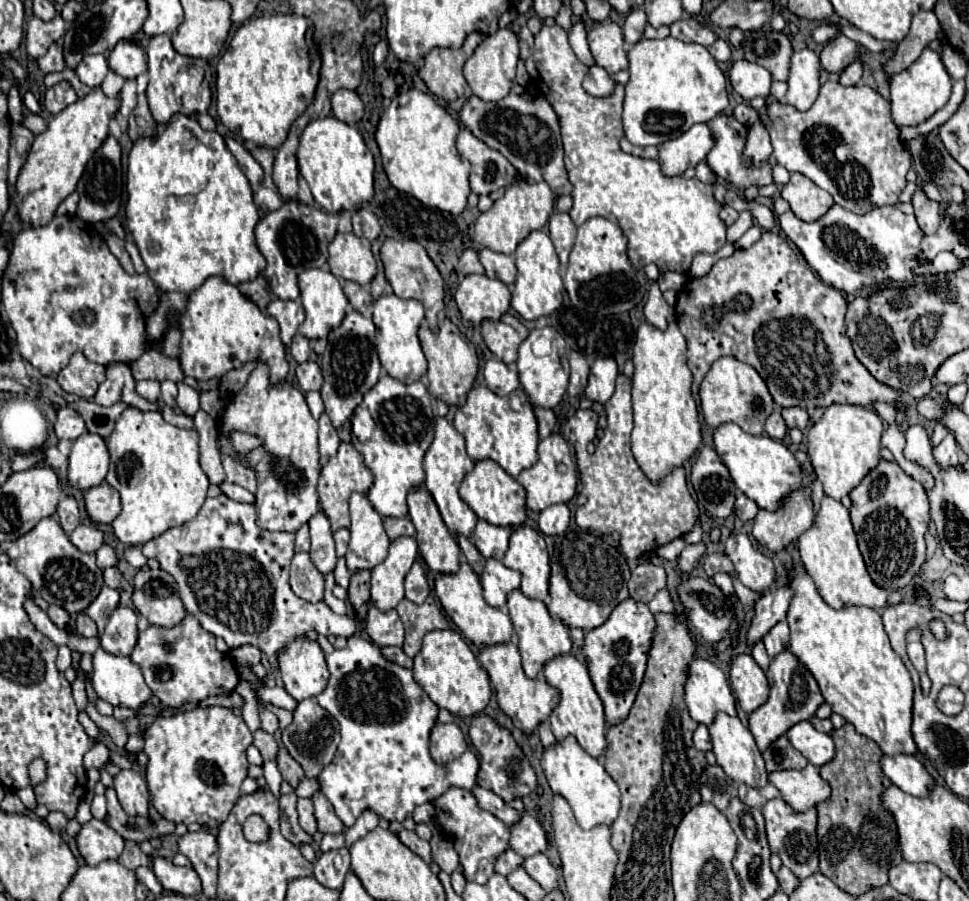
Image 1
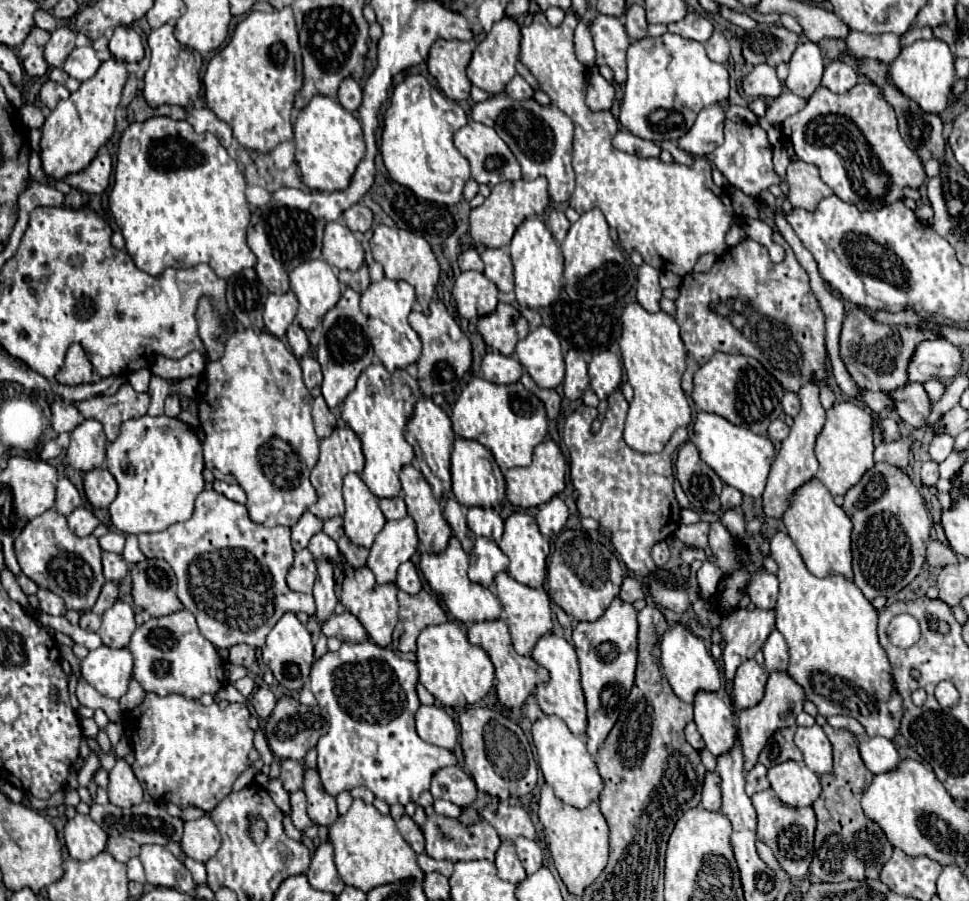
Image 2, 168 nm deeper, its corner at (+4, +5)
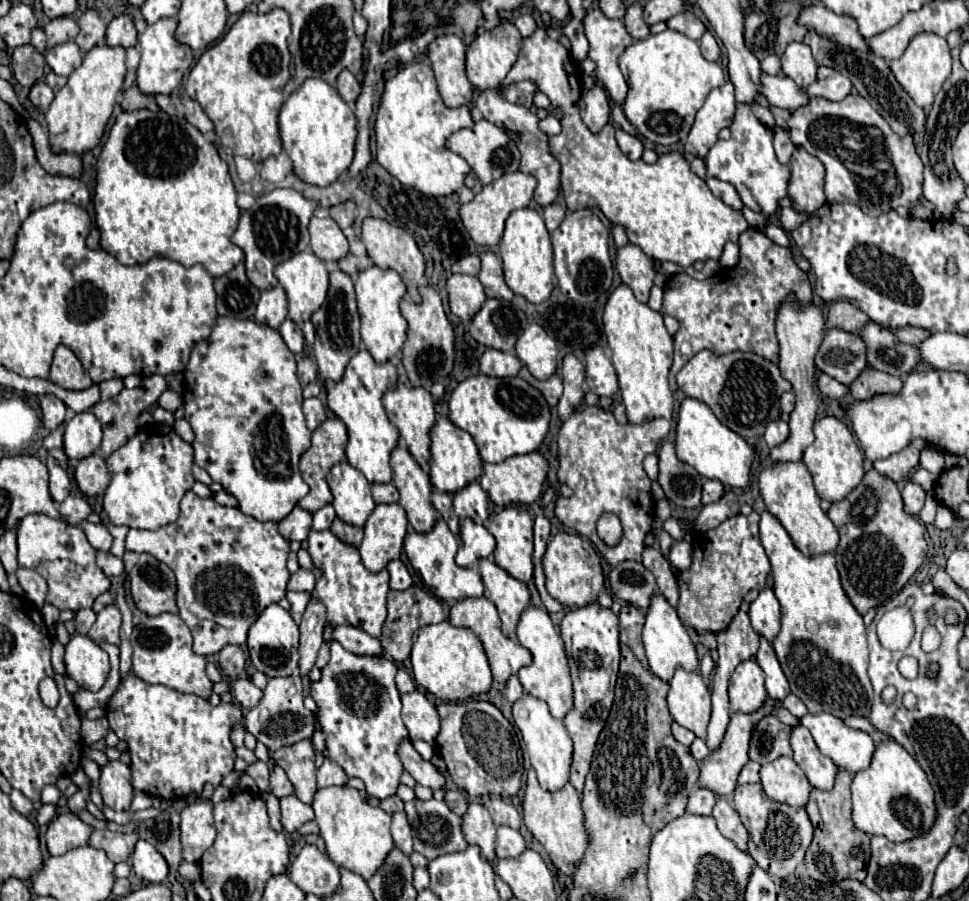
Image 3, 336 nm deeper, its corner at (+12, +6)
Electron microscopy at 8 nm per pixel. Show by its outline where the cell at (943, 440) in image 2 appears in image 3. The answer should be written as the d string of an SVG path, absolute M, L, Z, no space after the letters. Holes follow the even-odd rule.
M925 448L921 452L921 468L933 472L933 474L941 474L945 470L945 458L941 452L933 450L933 448Z

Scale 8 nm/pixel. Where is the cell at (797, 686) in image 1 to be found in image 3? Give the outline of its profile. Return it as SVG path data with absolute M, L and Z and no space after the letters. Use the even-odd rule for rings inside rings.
M767 700L765 706L753 714L733 714L731 716L731 722L725 730L725 736L719 744L717 750L713 750L707 758L703 758L699 762L699 780L697 780L697 786L699 788L707 788L711 790L713 794L717 796L729 796L733 792L733 788L737 786L737 776L741 772L741 768L749 762L749 732L753 730L753 720L757 720L757 716L765 716L765 712L775 712L775 702L773 700Z

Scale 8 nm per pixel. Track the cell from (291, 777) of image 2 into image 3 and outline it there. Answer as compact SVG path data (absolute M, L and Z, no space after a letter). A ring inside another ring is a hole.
M275 766L271 776L269 776L269 788L271 788L271 794L275 794L277 798L285 798L285 796L291 796L293 794L293 784L289 782L287 774L283 768Z

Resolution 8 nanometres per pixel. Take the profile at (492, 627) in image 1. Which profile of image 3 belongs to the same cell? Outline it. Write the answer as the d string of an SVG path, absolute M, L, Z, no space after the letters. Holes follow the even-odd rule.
M437 520L435 526L429 532L415 532L409 530L403 542L403 550L413 566L413 570L423 578L425 586L439 598L447 602L463 600L463 598L477 598L483 594L483 580L473 568L461 568L455 564L455 552L457 552L457 538L451 534L445 520Z

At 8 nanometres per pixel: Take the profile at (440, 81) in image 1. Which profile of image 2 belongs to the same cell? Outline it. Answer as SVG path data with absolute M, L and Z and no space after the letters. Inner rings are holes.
M435 41L429 49L427 69L447 99L463 101L469 97L471 81L465 75L465 67L473 49L475 41Z

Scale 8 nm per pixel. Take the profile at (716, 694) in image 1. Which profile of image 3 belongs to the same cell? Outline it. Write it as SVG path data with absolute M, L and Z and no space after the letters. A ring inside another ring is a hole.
M661 594L651 596L651 604L645 614L645 626L643 626L643 646L645 646L645 656L651 672L665 682L669 682L669 676L673 676L677 666L685 670L697 670L697 664L699 664L697 650L687 634L687 628L679 620L677 610Z

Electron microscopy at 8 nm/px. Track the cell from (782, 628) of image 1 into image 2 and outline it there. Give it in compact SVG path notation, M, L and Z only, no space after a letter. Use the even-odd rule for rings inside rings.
M773 629L771 635L767 637L767 641L763 645L763 655L765 655L765 667L769 673L787 669L789 653L787 653L785 639L781 637L781 633L777 629Z

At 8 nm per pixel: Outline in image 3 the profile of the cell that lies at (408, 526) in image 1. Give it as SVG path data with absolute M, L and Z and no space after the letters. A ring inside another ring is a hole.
M393 482L387 484L371 484L371 492L373 492L373 500L377 504L389 504L389 502L397 502L399 500L399 492L395 488Z

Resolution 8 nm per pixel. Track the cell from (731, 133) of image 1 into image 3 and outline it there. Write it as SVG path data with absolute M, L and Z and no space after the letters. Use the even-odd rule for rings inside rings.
M737 104L737 114L729 130L731 138L719 140L705 156L707 176L733 184L747 208L763 214L765 218L771 218L779 200L787 196L789 186L789 166L783 166L775 156L773 130L767 130L767 126L755 118L751 106L747 104Z

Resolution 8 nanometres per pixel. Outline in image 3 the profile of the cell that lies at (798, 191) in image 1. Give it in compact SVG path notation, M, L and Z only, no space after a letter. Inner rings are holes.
M795 148L791 156L791 182L789 182L789 198L793 200L795 210L813 214L817 208L825 204L823 178L825 168L821 160L809 154L805 148Z

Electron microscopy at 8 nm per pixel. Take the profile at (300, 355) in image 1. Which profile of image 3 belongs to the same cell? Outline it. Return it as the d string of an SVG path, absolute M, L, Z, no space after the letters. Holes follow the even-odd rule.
M285 320L279 328L279 334L283 336L285 344L289 346L291 352L301 352L303 350L303 344L305 344L305 338L303 338L303 332L301 332L301 326L295 324L293 320Z

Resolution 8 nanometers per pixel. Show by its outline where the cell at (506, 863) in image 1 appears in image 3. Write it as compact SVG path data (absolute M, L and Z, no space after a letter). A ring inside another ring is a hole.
M435 798L431 800L411 800L405 802L405 814L411 824L411 834L413 834L413 850L421 852L427 860L433 860L433 856L441 856L445 852L459 852L465 848L467 840L461 836L461 816L449 810L445 802L437 802Z

